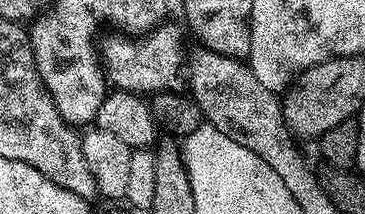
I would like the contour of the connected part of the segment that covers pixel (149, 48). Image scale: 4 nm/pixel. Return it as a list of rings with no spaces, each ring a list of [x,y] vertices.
[[[160,24],[142,36],[124,36],[111,32],[101,42],[101,69],[110,85],[131,94],[150,96],[160,92],[171,92],[185,74],[185,50],[183,34],[175,26]]]

